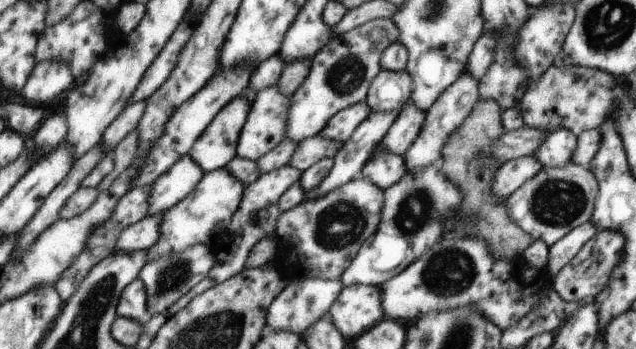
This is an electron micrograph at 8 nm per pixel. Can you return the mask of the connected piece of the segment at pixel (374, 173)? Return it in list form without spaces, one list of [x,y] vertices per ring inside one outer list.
[[[375,147],[360,176],[385,191],[406,174],[405,169],[405,161],[401,156],[386,150],[377,150]]]

